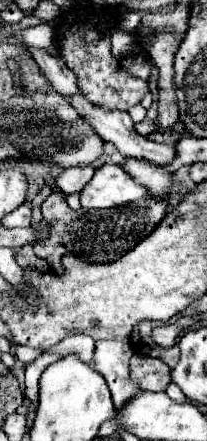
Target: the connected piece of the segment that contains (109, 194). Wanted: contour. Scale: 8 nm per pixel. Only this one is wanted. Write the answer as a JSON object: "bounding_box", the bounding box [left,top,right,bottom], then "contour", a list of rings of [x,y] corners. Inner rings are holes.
{"bounding_box":[80,164,146,210],"contour":[[[104,164],[94,170],[92,180],[80,190],[80,204],[86,210],[112,208],[134,202],[144,194],[146,190],[120,164]]]}

